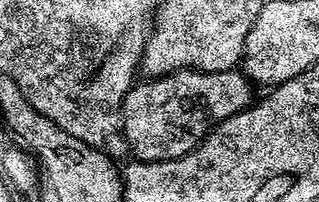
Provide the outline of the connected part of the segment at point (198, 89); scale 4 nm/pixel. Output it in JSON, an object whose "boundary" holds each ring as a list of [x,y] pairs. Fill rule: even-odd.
{"boundary":[[[183,68],[177,72],[171,72],[169,76],[157,76],[155,78],[145,79],[145,81],[145,84],[140,84],[141,82],[133,83],[132,89],[126,94],[122,105],[122,127],[124,129],[124,136],[128,139],[128,147],[131,155],[140,162],[158,162],[159,160],[177,160],[178,158],[182,158],[187,152],[194,151],[195,148],[207,138],[209,132],[211,132],[216,125],[221,124],[226,118],[238,114],[243,108],[249,107],[254,100],[254,97],[252,97],[254,85],[252,81],[244,75],[243,71],[240,70],[230,72],[199,72],[193,68]]]}

